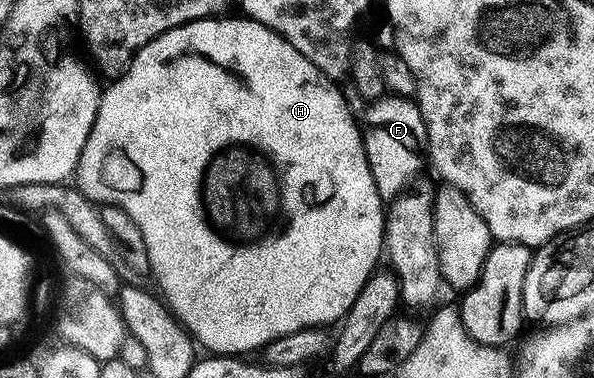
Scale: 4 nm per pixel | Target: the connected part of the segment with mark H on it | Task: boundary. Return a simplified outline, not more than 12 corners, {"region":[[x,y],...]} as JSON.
{"region":[[246,18],[102,89],[73,176],[239,356],[342,321],[385,202]]}

